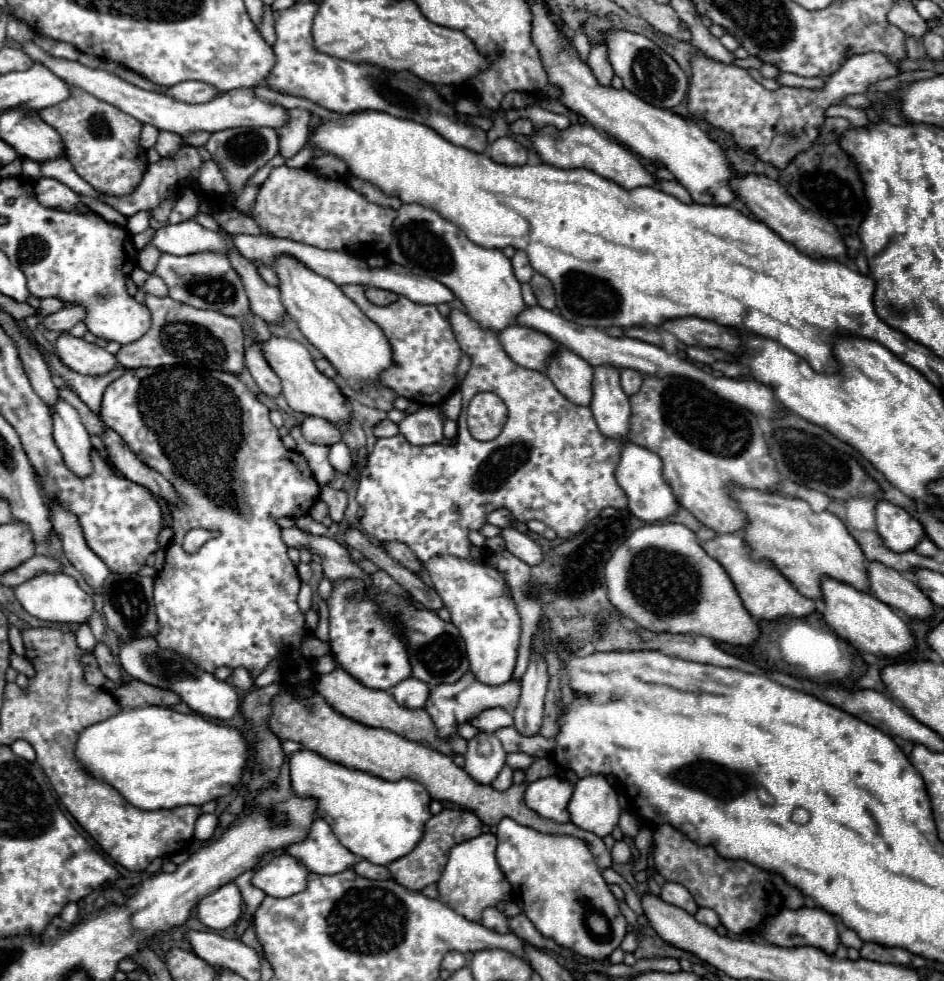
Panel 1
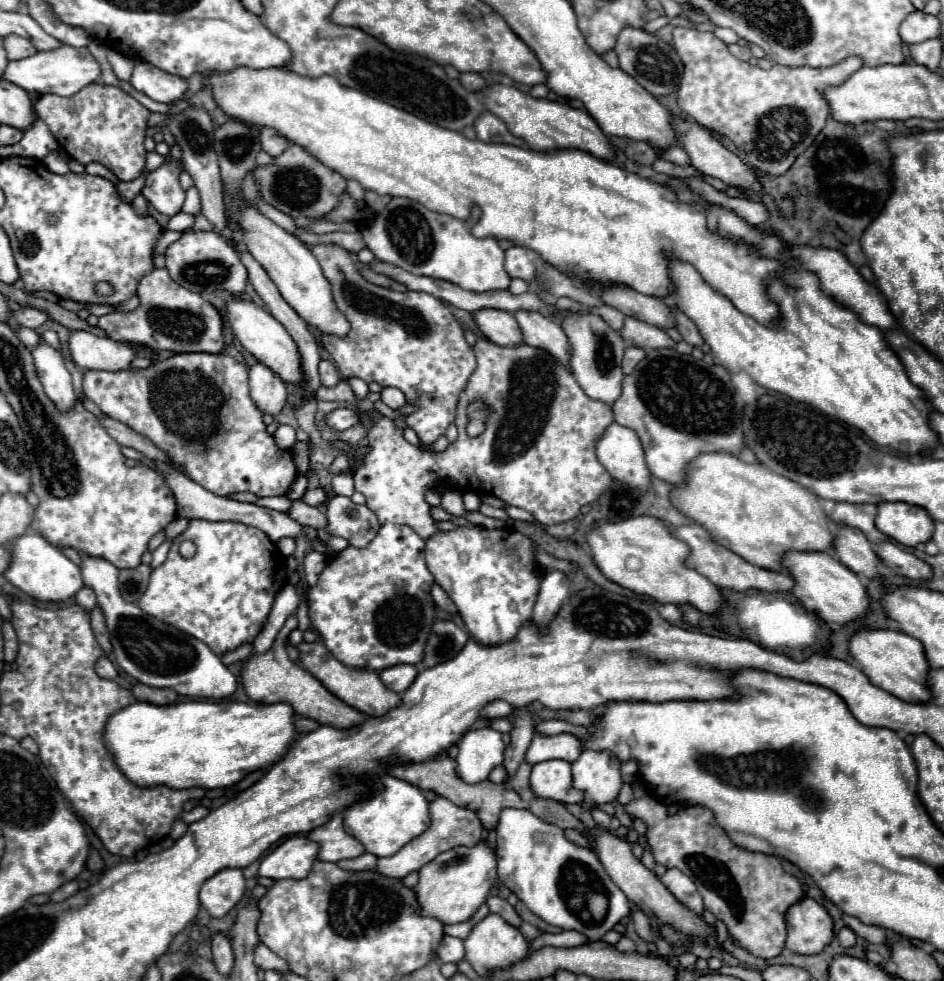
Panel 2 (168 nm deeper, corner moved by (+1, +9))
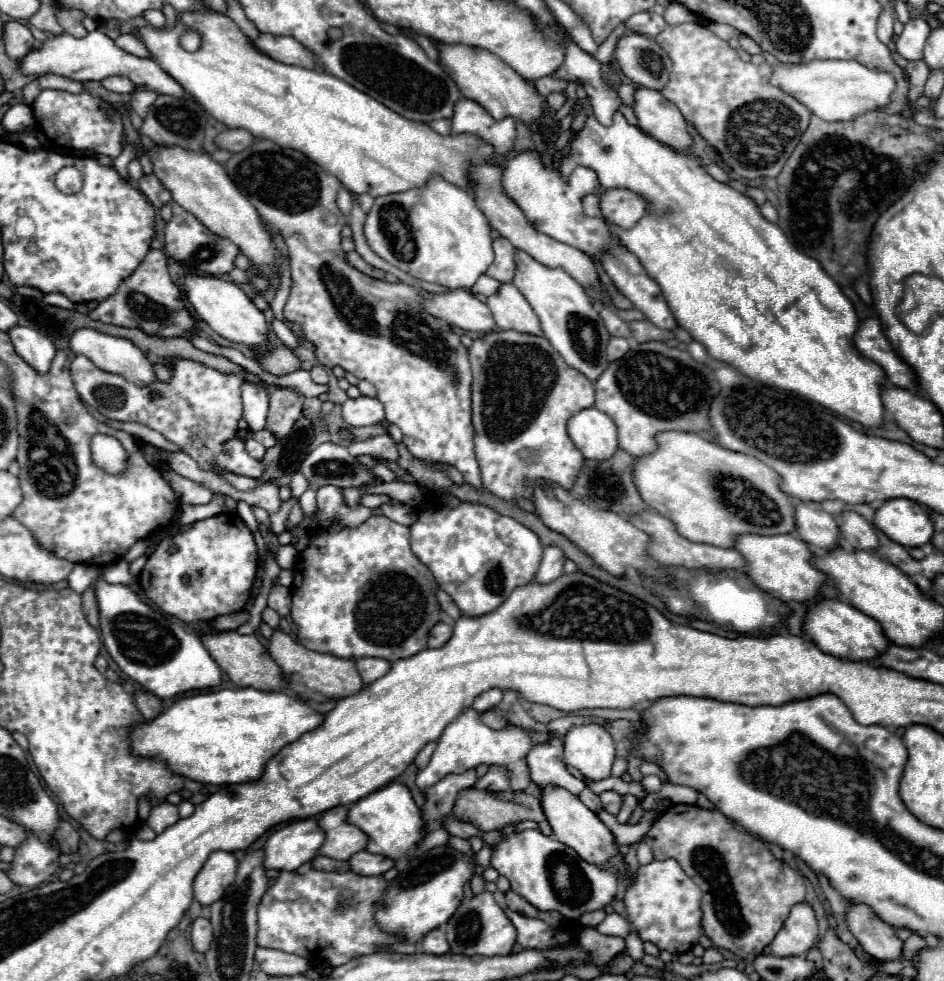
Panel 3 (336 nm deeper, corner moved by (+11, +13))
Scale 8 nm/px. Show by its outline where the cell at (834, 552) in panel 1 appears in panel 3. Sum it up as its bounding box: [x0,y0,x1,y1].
[634,431,794,549]

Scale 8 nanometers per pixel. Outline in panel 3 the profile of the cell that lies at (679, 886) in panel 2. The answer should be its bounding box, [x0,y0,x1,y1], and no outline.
[596,859,702,955]

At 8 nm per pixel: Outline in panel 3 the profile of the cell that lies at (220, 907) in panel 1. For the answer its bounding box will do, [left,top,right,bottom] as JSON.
[194,851,238,907]

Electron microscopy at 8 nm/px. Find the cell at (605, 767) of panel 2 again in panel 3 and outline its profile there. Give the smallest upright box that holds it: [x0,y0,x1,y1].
[564,725,614,781]

